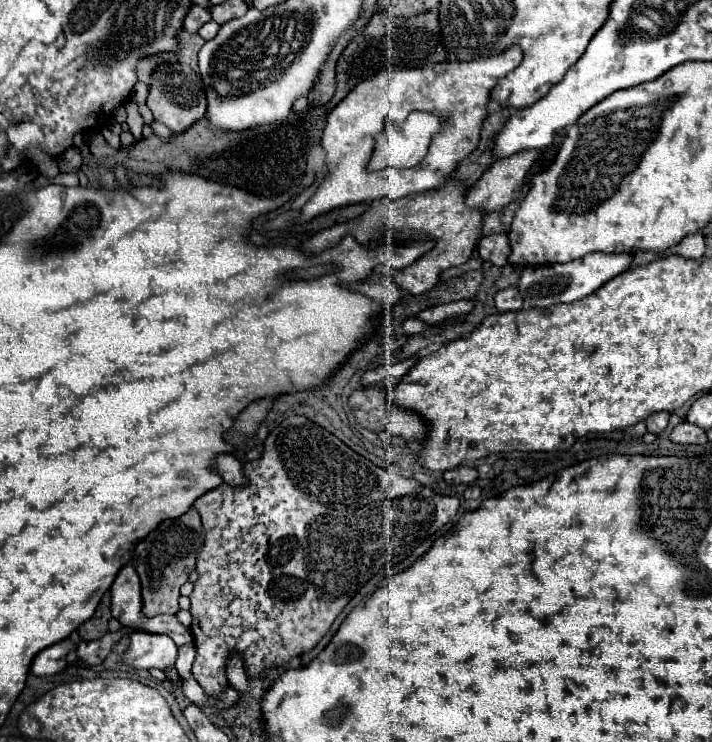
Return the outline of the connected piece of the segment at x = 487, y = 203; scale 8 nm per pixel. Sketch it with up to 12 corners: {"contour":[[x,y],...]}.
{"contour":[[542,151],[498,159],[468,191],[488,213],[512,203]]}

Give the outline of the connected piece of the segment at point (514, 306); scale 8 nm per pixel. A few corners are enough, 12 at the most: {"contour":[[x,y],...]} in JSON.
{"contour":[[516,287],[496,293],[496,309],[522,309],[522,295]]}

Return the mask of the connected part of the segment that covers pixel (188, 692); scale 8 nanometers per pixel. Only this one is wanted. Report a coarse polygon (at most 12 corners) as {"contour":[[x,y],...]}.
{"contour":[[190,675],[182,679],[182,693],[198,707],[204,705],[206,693]]}

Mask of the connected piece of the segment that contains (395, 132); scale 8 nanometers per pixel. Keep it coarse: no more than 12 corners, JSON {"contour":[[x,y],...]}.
{"contour":[[412,111],[374,137],[372,169],[410,169],[444,125]]}

